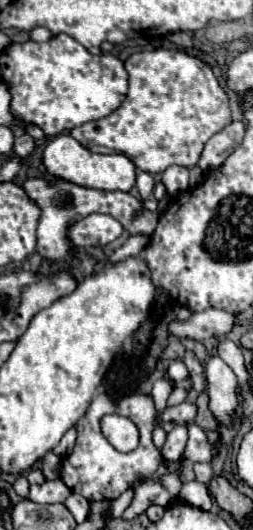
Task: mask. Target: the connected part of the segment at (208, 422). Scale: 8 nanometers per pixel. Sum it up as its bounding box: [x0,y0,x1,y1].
[196,392,218,452]

